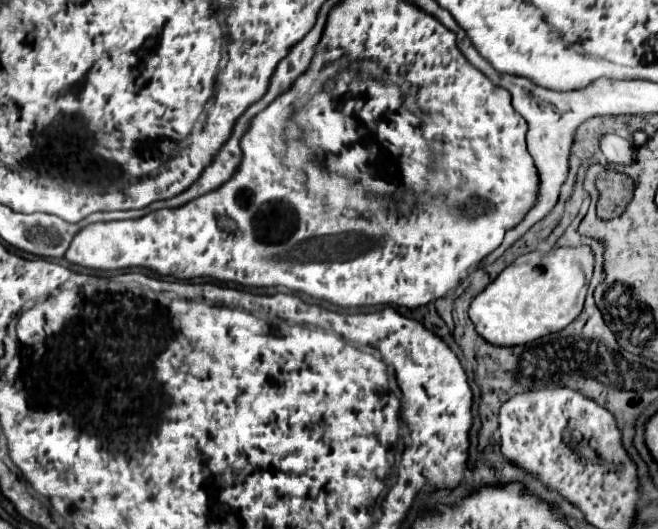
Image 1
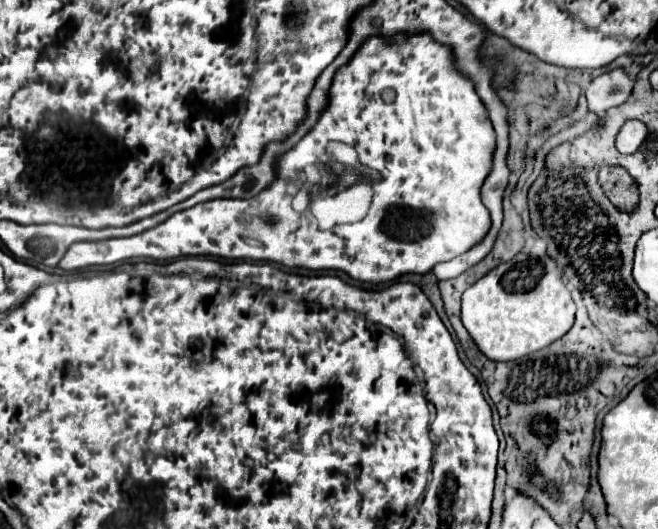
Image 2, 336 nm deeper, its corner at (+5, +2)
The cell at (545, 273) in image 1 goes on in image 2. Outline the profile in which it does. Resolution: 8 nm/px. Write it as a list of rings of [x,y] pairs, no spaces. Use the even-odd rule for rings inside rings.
[[[516,254],[512,260],[496,266],[492,272],[488,272],[484,278],[480,278],[476,284],[472,284],[462,294],[462,322],[476,342],[476,346],[496,362],[508,362],[522,358],[530,352],[546,348],[550,342],[562,338],[574,324],[576,304],[564,286],[560,278],[560,268],[550,256],[534,258],[530,254]]]

